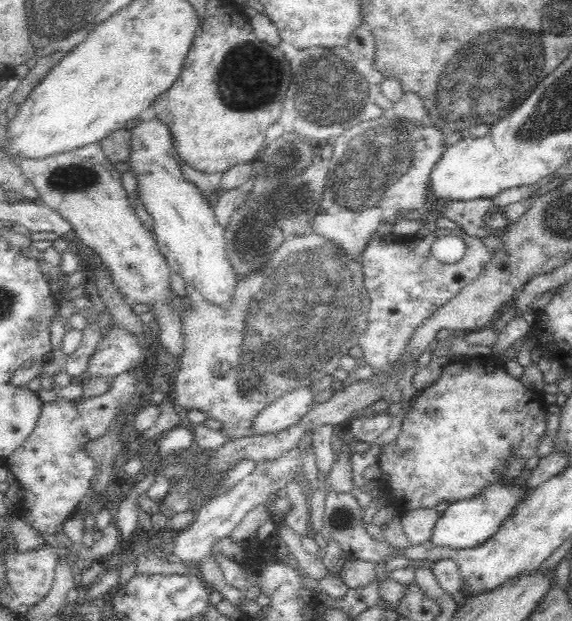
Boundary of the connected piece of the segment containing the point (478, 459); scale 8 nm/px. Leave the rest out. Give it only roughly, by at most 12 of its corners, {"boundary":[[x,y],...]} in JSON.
{"boundary":[[460,357],[376,464],[398,514],[517,479],[543,394]]}

